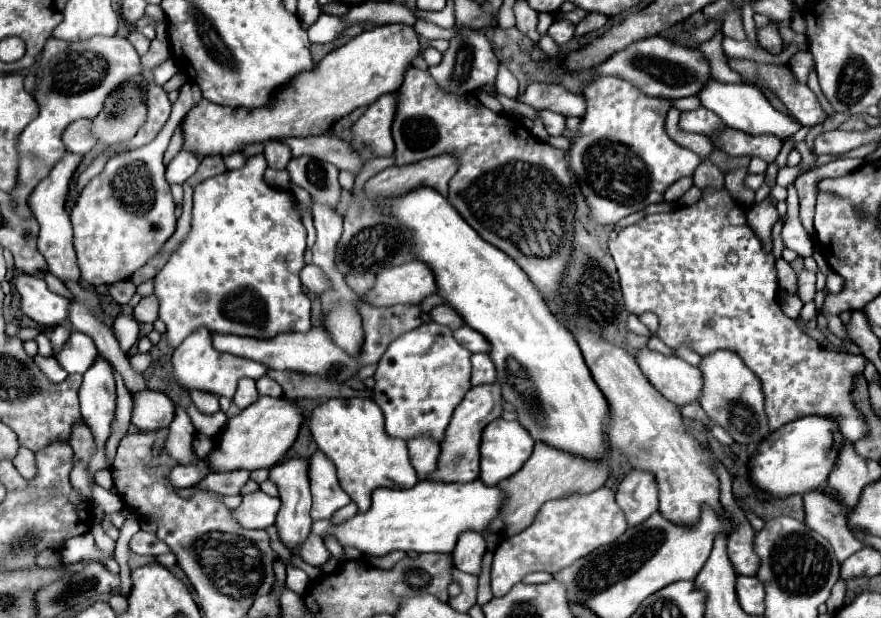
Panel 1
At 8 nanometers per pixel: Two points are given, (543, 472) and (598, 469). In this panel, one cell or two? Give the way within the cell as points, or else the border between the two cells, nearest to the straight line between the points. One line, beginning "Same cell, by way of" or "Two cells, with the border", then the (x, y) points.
Same cell, by way of (570, 473)

